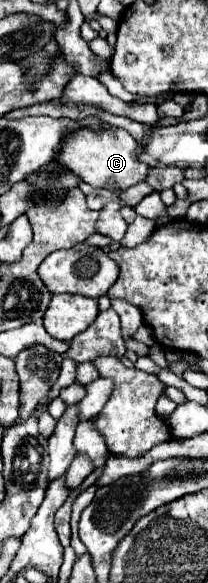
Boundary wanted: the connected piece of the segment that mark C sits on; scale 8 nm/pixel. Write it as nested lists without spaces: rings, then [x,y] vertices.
[[[124,129],[104,131],[104,135],[96,135],[94,131],[80,131],[80,135],[72,135],[68,143],[64,143],[64,151],[60,151],[60,163],[66,165],[70,171],[76,171],[80,179],[92,187],[106,189],[108,185],[124,191],[132,185],[138,185],[148,175],[148,165],[138,159],[144,153],[144,147],[136,143],[136,139]]]

